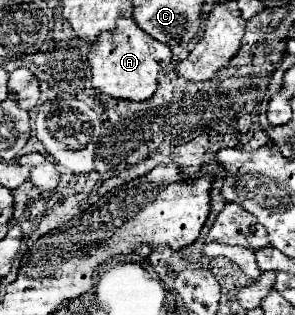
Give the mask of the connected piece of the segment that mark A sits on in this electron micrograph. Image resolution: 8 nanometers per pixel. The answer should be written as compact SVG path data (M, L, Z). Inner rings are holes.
M119 18L115 30L103 32L89 50L89 66L93 74L93 88L113 98L125 100L147 100L157 90L157 74L171 62L171 48L163 42L153 40L147 32L141 32L133 18Z

